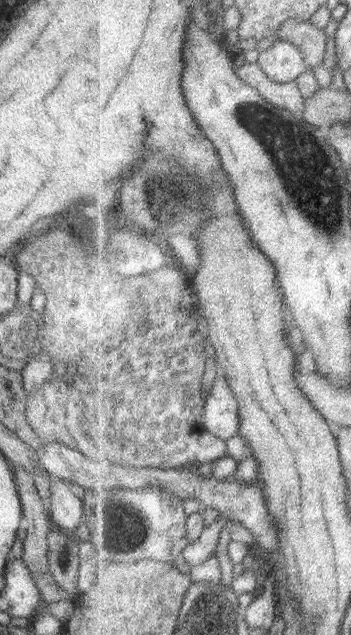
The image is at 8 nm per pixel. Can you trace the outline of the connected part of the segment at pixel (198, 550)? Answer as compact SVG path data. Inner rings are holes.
M221 514L219 521L208 526L198 540L191 542L190 546L183 552L183 558L186 562L191 566L200 566L210 559L213 556L214 550L220 544L222 530L224 530L224 526L228 522L233 523L232 520Z

